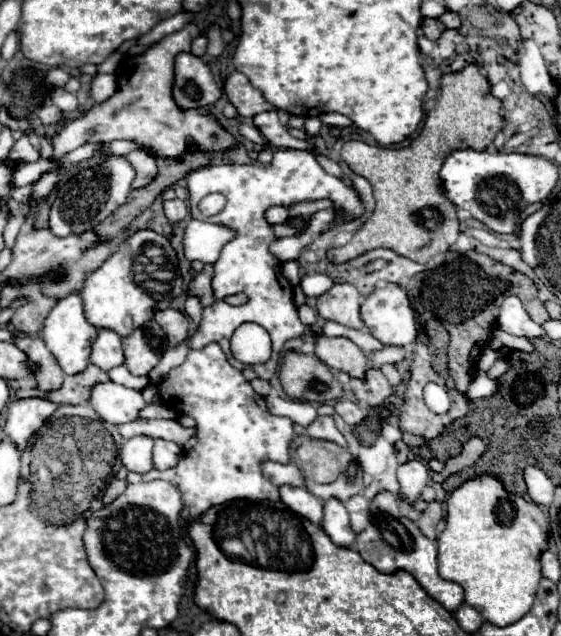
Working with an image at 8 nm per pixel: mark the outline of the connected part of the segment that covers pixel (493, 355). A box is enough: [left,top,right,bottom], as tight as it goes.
[477,348,497,370]

